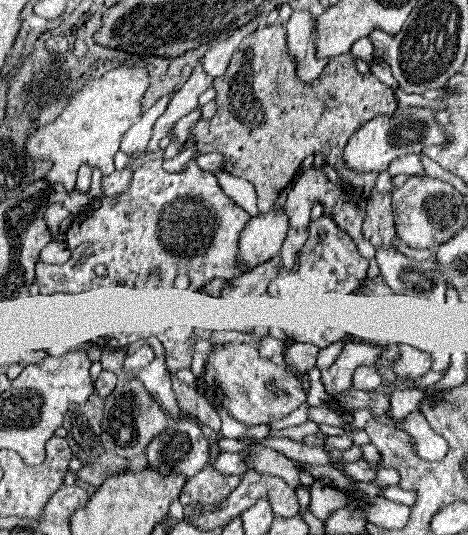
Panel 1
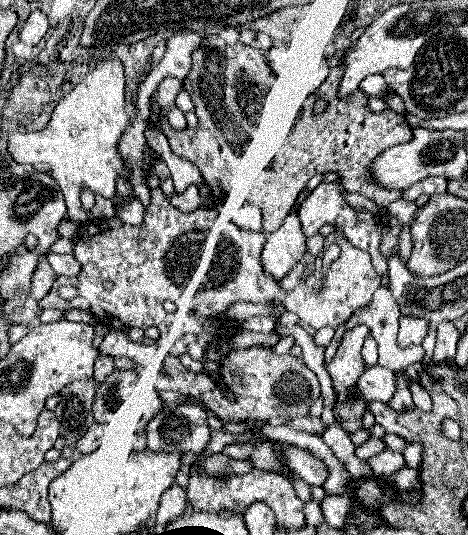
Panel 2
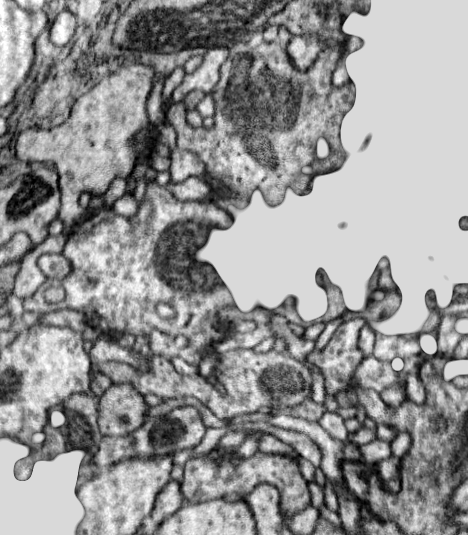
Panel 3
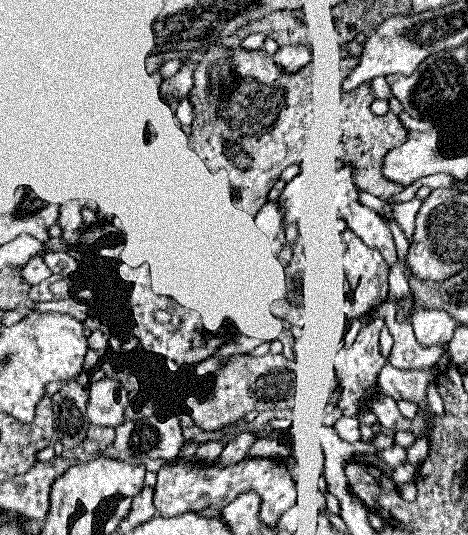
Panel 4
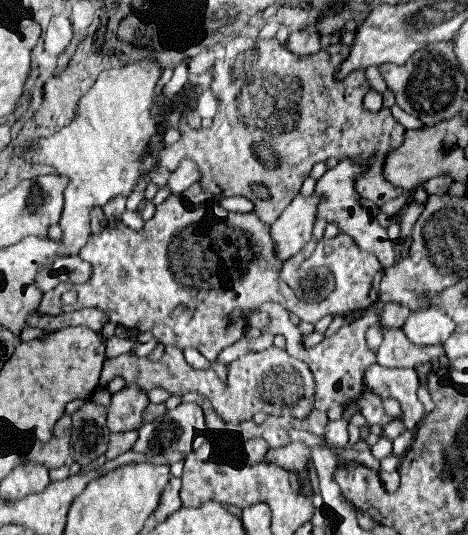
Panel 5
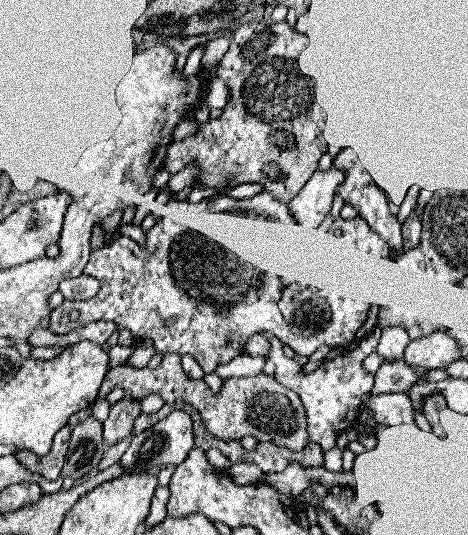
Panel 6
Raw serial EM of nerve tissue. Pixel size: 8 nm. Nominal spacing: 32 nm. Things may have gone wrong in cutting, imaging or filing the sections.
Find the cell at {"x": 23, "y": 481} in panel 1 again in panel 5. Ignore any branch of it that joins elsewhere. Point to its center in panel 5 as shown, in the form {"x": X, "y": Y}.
{"x": 31, "y": 478}

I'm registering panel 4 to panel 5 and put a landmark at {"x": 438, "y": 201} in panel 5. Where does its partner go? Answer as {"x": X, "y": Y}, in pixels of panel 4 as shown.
{"x": 443, "y": 194}

